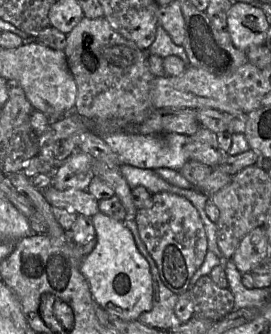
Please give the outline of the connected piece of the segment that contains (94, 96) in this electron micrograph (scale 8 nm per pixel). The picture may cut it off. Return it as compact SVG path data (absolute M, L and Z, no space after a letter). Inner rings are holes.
M84 17L67 34L64 49L69 71L77 85L74 111L89 119L121 118L142 123L154 110L150 91L155 76L150 71L146 51L115 31L104 17Z

